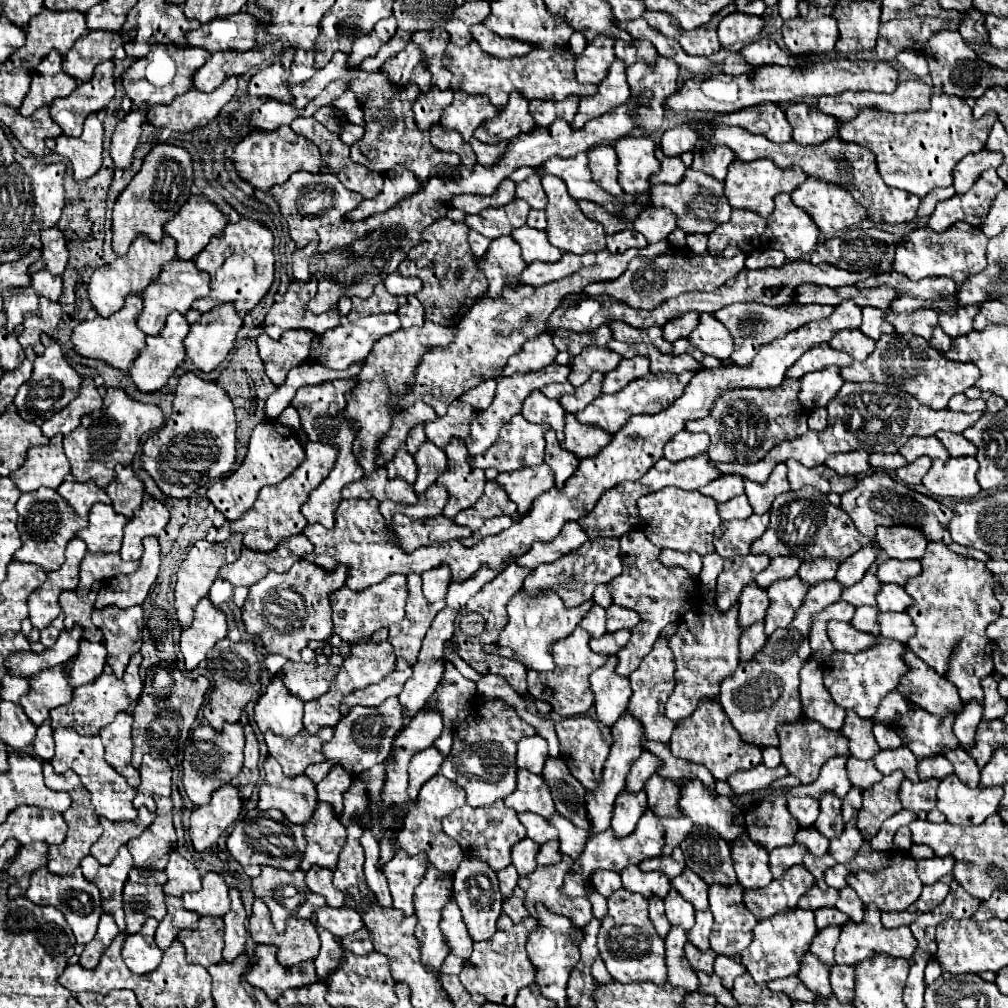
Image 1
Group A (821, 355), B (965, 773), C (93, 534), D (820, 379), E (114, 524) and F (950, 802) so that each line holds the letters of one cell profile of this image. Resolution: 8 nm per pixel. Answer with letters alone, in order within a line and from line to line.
A
B
C E
D
F

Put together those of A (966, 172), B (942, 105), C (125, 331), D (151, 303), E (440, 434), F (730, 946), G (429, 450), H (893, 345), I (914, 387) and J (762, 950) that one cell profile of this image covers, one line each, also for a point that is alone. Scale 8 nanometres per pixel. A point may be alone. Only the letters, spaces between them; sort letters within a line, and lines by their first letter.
A
B
C
D
E
F
G
H I
J

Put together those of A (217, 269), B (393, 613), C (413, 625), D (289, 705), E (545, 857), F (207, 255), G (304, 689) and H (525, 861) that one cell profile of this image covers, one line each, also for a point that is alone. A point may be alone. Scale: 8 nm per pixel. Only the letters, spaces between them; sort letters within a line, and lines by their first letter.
A F
B
C
D
E
G
H

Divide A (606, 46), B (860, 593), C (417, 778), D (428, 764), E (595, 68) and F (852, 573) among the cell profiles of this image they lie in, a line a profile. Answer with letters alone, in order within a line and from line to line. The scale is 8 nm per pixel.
A E
B
C D
F

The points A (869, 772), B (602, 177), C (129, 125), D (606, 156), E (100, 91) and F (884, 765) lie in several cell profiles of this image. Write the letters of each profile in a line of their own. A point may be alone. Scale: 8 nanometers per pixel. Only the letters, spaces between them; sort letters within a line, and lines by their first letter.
A
B D
C
E
F

